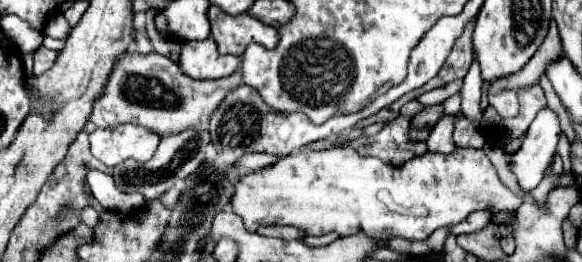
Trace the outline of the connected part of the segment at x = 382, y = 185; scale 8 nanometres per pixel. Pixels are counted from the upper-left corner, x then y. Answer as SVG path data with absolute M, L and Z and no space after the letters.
M351 146L333 148L333 150L311 150L303 148L297 154L281 158L277 164L247 174L237 182L235 194L231 198L229 208L243 218L247 230L257 230L259 226L281 224L295 226L305 230L309 236L321 236L327 232L337 232L341 236L355 234L359 230L367 234L379 234L389 238L405 238L405 240L425 240L433 230L441 226L453 226L463 222L471 212L495 208L499 212L517 212L523 202L523 196L511 192L497 176L493 164L489 162L483 150L475 148L455 148L451 154L433 154L417 156L401 166L391 166L381 162L379 158L361 156Z

